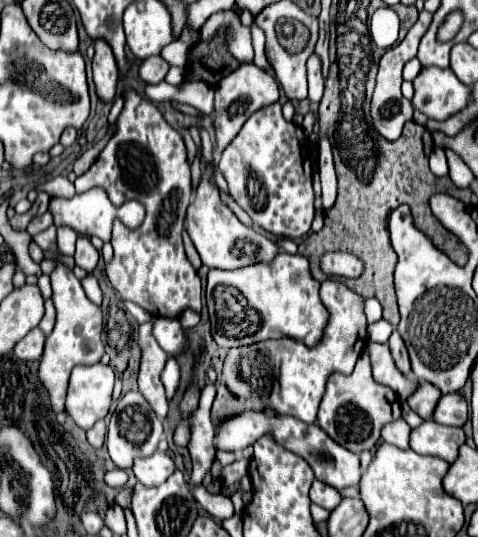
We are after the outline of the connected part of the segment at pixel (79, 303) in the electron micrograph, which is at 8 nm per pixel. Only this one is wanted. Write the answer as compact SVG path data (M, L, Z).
M54 260L54 264L56 264L56 268L52 270L50 278L52 278L52 290L54 290L52 300L56 306L56 326L54 326L52 334L46 338L38 376L40 376L40 382L50 392L52 408L56 408L56 412L60 412L60 410L64 410L64 398L66 398L70 370L76 364L96 364L96 362L100 362L100 358L104 354L104 344L102 344L104 318L102 318L100 308L86 298L82 284L74 276L74 272L60 260Z

